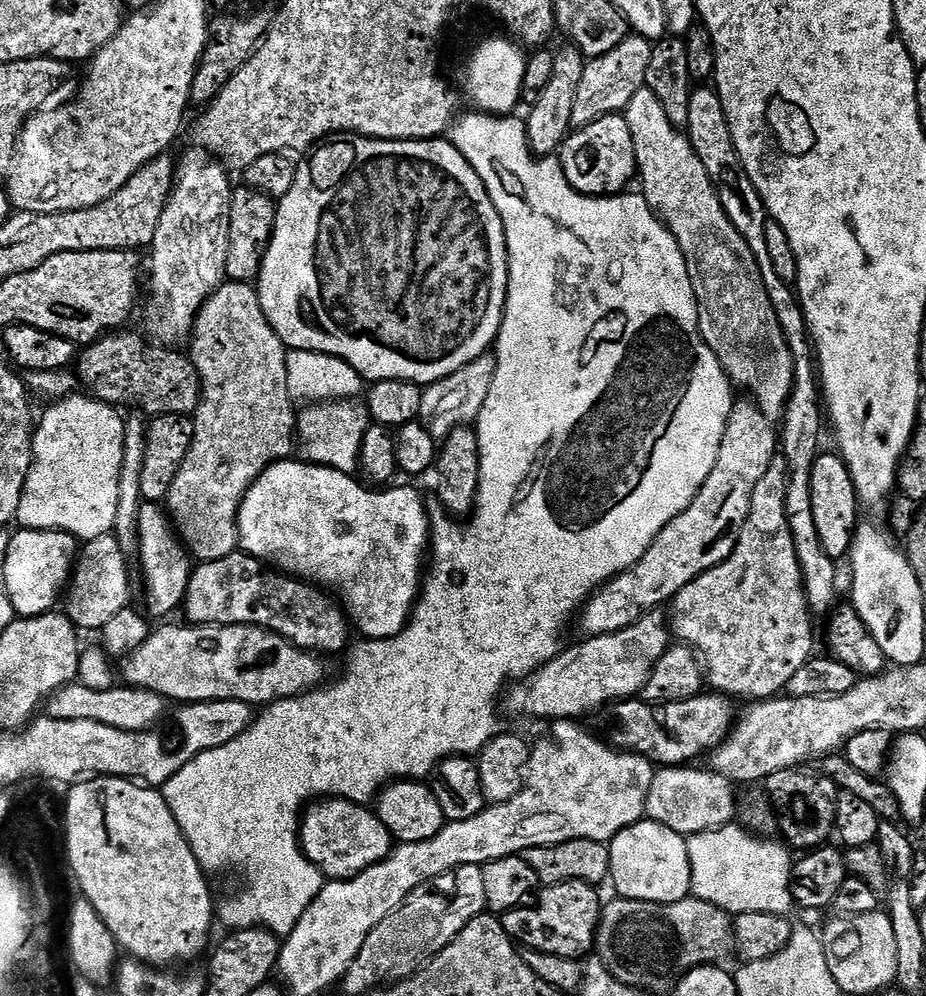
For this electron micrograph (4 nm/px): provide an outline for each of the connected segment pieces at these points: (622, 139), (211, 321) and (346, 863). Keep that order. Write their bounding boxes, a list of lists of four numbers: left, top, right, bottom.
[[558,114,637,196],[166,282,298,562],[300,798,394,881]]

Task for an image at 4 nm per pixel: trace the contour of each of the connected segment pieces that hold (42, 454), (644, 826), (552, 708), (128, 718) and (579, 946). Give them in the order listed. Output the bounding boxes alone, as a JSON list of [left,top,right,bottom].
[[16,394,125,542],[607,818,690,904],[507,610,670,722],[46,682,164,734],[503,880,602,961]]

